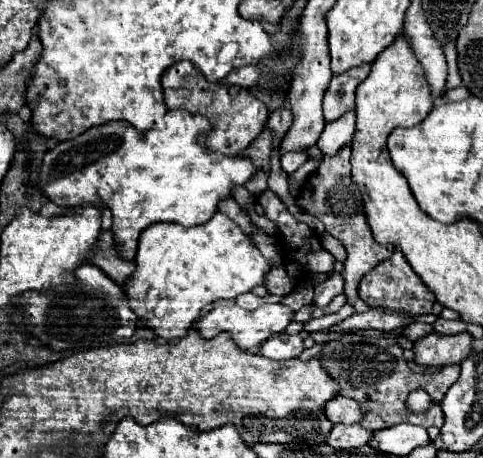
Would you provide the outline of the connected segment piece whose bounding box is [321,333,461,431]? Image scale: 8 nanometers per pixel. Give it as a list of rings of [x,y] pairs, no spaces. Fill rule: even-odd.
[[[343,333],[337,339],[325,343],[321,351],[321,365],[339,383],[339,393],[359,403],[363,411],[363,419],[359,425],[369,431],[379,431],[397,423],[441,427],[445,421],[441,401],[447,389],[459,379],[461,371],[459,365],[449,365],[435,373],[415,373],[409,369],[403,357],[403,349],[397,345],[395,339],[375,339],[363,333]],[[415,389],[427,391],[433,399],[433,405],[423,413],[415,413],[407,407],[407,397]]]

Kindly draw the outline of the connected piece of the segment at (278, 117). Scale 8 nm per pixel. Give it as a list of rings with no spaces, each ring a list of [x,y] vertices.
[[[281,107],[281,109],[277,109],[277,111],[273,111],[273,113],[269,115],[267,127],[269,127],[269,131],[271,131],[277,139],[281,139],[281,137],[287,133],[287,129],[291,127],[291,119],[293,119],[291,111],[285,109],[285,107]]]

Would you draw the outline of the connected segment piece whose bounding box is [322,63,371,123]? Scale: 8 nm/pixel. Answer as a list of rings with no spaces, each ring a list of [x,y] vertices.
[[[359,65],[343,75],[331,79],[323,98],[323,114],[326,121],[337,121],[341,115],[353,109],[355,105],[355,89],[369,75],[369,65]]]

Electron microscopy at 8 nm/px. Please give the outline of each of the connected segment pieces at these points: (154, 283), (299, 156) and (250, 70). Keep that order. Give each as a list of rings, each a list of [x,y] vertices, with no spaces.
[[[223,213],[213,215],[205,225],[193,227],[157,223],[139,237],[135,273],[125,283],[125,295],[145,327],[153,329],[157,337],[171,341],[187,335],[205,305],[251,291],[263,283],[267,271],[269,263],[251,237],[243,235]]]
[[[283,153],[283,157],[281,157],[281,169],[291,175],[291,173],[295,173],[305,161],[307,161],[307,153]]]
[[[247,65],[247,67],[239,67],[239,69],[233,69],[221,83],[225,85],[239,85],[239,87],[253,87],[259,79],[259,69],[253,67],[253,65]]]

